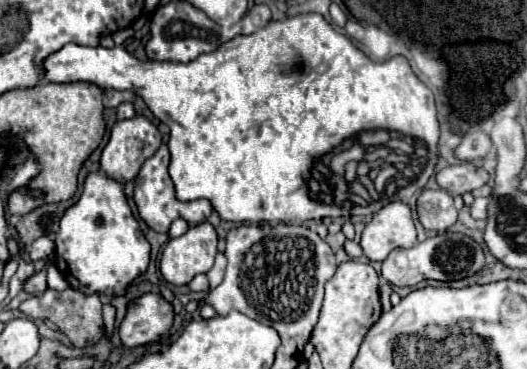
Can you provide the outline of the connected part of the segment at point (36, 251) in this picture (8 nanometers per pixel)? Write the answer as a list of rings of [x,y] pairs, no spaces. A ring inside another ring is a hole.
[[[40,236],[38,240],[32,242],[30,246],[30,258],[32,260],[40,260],[40,258],[48,258],[54,252],[54,242],[48,236]]]

